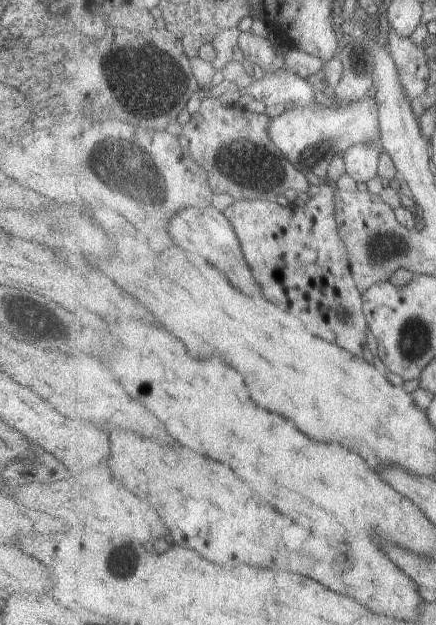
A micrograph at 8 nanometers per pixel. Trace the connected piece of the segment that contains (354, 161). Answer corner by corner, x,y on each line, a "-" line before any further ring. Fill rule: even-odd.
377,143
356,145
346,155
349,174
356,181
372,181
380,176
383,148

